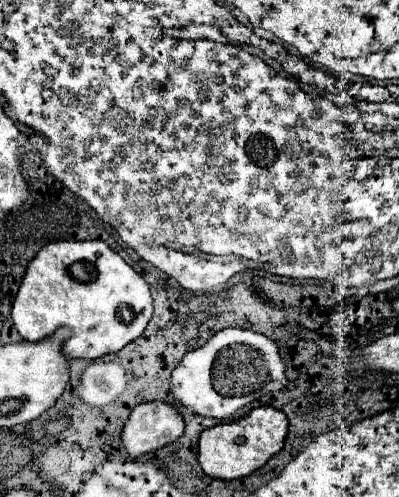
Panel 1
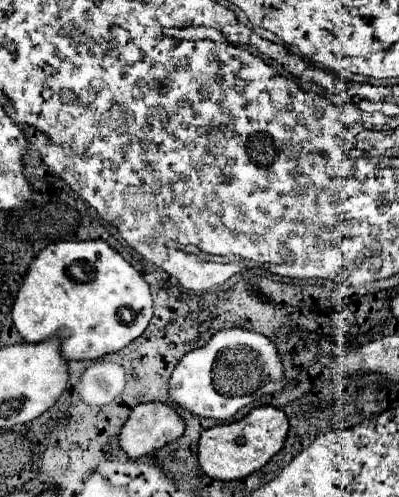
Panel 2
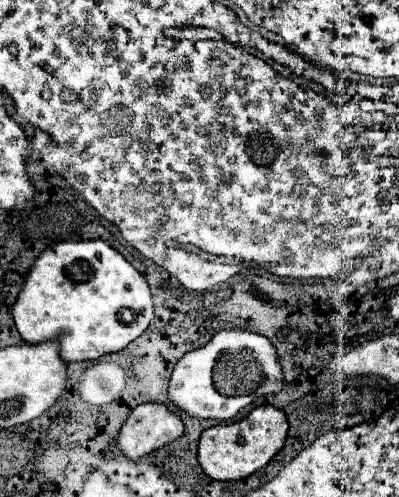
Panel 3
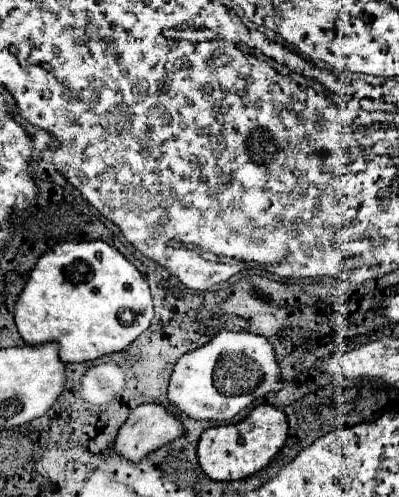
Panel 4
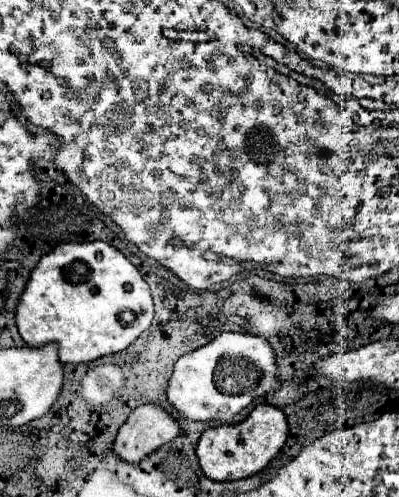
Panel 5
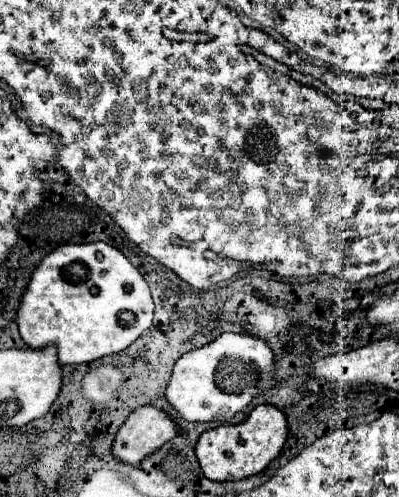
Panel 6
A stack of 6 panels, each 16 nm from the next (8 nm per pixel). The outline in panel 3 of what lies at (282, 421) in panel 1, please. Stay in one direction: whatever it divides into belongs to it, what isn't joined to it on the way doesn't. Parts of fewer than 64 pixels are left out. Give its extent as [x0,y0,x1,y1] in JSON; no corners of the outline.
[198,406,288,480]

